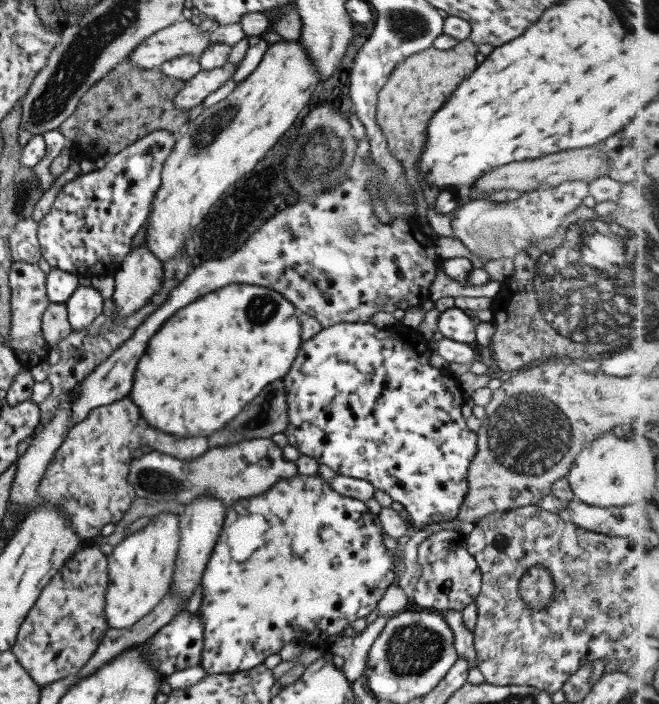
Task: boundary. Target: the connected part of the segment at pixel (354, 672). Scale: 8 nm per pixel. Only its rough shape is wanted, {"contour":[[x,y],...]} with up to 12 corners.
{"contour":[[389,616],[355,636],[328,636],[329,652],[344,659],[347,682],[362,678],[367,653]]}

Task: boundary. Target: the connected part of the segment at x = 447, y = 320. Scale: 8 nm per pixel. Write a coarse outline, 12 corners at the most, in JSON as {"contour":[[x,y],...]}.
{"contour":[[455,307],[440,312],[443,338],[475,345],[475,320]]}

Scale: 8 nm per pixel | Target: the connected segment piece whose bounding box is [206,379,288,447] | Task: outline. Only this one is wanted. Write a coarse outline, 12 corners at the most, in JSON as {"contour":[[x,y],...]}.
{"contour":[[267,384],[206,438],[226,447],[270,438],[287,423],[285,386]]}

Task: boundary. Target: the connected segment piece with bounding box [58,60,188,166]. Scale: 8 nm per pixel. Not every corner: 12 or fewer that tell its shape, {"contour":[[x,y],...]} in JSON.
{"contour":[[121,61],[58,126],[99,166],[177,128],[183,83]]}

